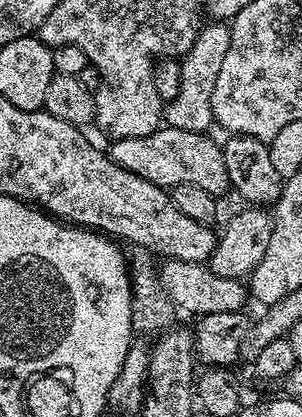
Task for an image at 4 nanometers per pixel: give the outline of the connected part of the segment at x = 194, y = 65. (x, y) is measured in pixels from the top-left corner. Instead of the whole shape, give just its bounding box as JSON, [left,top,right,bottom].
[164,20,230,134]

